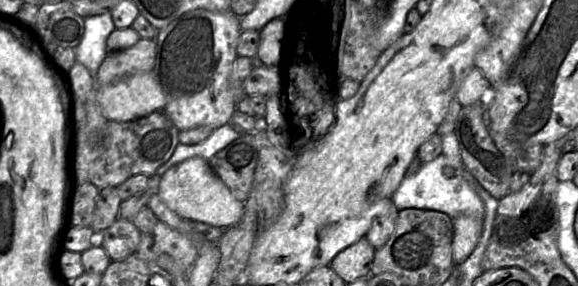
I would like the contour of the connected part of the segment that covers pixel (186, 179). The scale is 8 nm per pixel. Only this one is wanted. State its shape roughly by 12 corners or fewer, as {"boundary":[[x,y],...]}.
{"boundary":[[195,156],[159,178],[177,215],[224,229],[237,200],[208,160]]}

